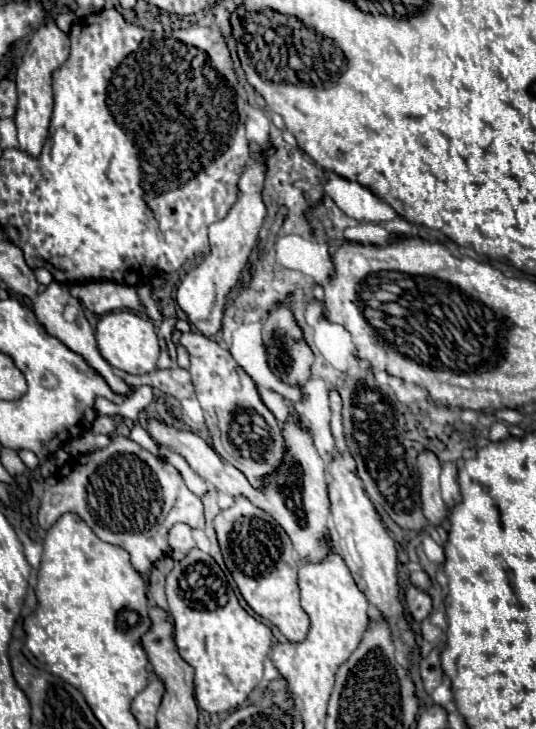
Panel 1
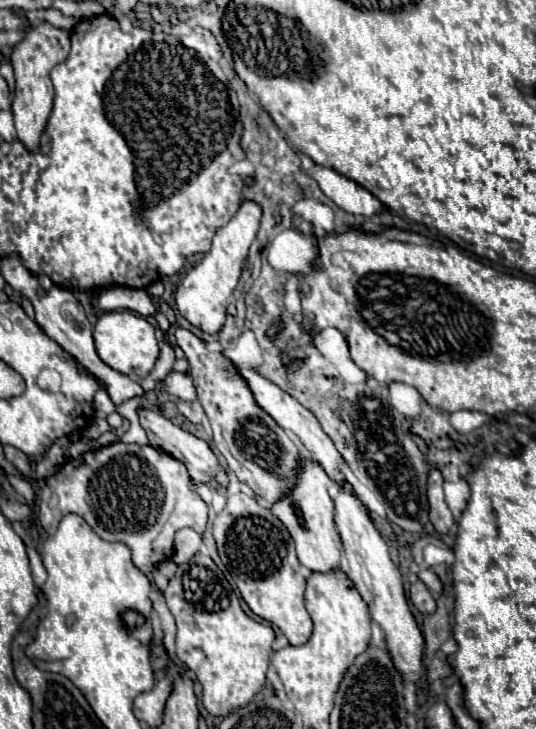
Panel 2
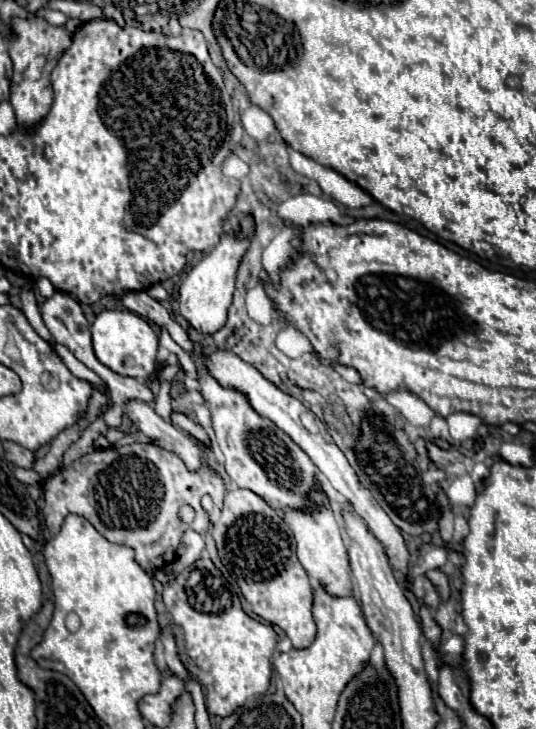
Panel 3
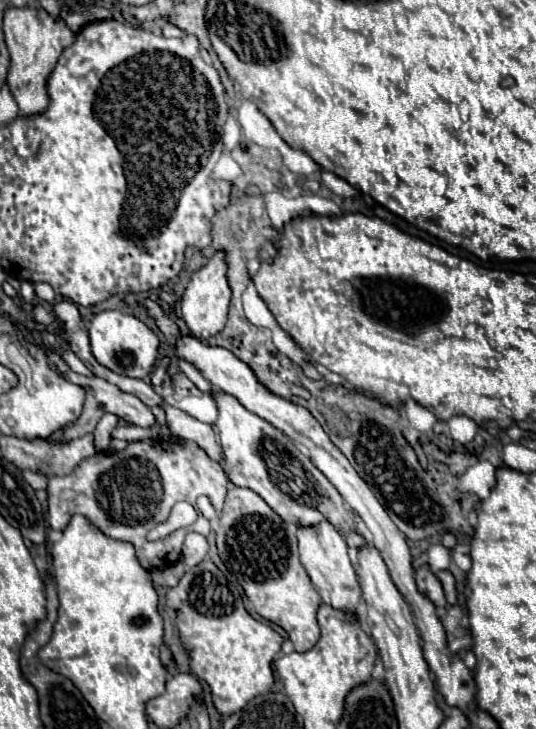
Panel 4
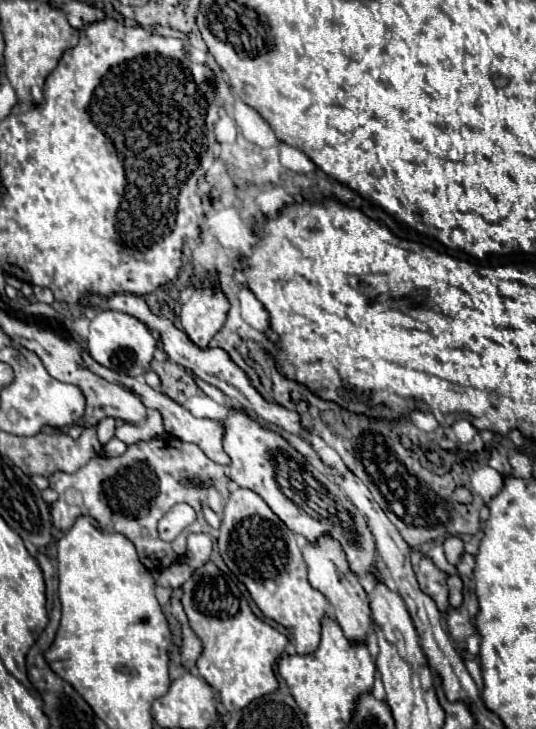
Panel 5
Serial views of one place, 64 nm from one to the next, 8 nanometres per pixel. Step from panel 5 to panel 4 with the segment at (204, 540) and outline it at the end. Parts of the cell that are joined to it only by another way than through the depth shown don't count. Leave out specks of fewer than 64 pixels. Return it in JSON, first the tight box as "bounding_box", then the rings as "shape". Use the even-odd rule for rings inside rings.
{"bounding_box":[182,532,208,566],"shape":[[[188,532],[182,548],[182,562],[186,566],[198,566],[208,554],[208,540],[202,534]]]}

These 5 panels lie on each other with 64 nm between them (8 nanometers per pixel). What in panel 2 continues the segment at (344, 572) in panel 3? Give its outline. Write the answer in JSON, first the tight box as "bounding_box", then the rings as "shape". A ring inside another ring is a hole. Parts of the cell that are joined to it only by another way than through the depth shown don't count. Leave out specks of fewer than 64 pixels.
{"bounding_box":[272,460,342,574],"shape":[[[304,460],[298,484],[292,492],[292,496],[272,504],[274,516],[282,520],[282,524],[288,528],[296,542],[296,552],[300,564],[308,572],[320,572],[328,574],[340,568],[340,556],[342,556],[342,544],[340,544],[340,534],[336,532],[336,522],[334,522],[334,504],[328,496],[330,488],[330,478],[326,472],[310,460]]]}

